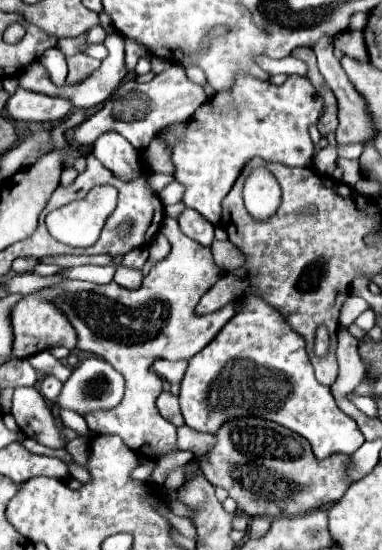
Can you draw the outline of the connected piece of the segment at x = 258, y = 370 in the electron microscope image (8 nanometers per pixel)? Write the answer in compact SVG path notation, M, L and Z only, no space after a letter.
M246 294L242 298L242 312L238 312L230 322L220 330L220 334L198 354L188 360L186 376L180 384L180 410L190 426L196 432L216 434L218 428L234 418L256 416L264 420L272 420L300 436L304 436L312 444L312 452L316 458L328 458L336 452L352 454L356 452L364 436L358 424L344 414L330 392L328 386L322 386L316 376L312 362L306 352L306 340L286 322L284 316L278 314L274 306L270 306L264 298L256 294Z

